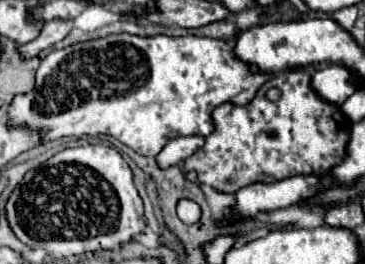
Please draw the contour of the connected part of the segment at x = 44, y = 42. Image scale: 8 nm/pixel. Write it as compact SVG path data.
M61 18L49 20L49 22L43 26L43 30L41 30L41 34L39 34L37 40L33 40L33 42L29 42L29 44L23 44L23 46L19 48L19 50L21 50L21 56L31 58L33 54L39 54L41 50L45 50L45 48L61 42L61 40L71 32L71 28L73 28L73 20L61 20Z

